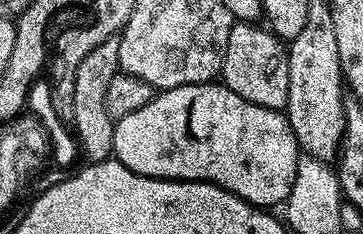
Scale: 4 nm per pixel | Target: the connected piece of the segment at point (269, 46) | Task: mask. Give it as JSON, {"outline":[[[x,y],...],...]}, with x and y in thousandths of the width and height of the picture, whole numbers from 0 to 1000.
{"outline":[[[647,94],[631,128],[631,179],[620,179],[609,350],[642,402],[664,402],[675,436],[760,470],[791,457],[796,419],[793,192],[733,115],[711,120],[702,94]]]}

